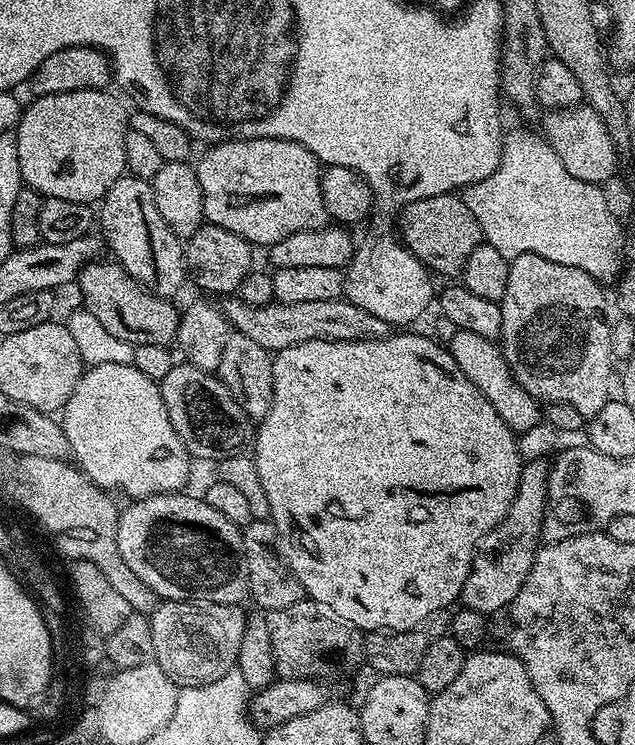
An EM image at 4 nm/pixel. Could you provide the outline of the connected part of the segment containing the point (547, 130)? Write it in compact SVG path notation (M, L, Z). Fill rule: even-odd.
M587 106L557 108L549 111L545 116L548 117L544 120L542 136L553 148L558 158L562 160L567 173L572 174L581 182L599 186L603 186L609 179L617 175L618 153L616 147L606 130L606 125L602 123L602 118L598 118L598 114L594 114L592 108Z

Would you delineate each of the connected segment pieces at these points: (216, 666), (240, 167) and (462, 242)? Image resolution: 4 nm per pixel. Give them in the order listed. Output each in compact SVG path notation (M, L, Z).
M165 600L157 603L150 614L150 635L154 638L154 663L180 688L193 688L220 680L222 674L236 668L238 650L242 646L246 612L235 604L201 604L190 600Z
M254 138L253 140L224 140L220 144L211 145L207 151L208 153L200 161L195 161L194 164L198 186L202 186L204 218L207 223L214 226L222 226L222 230L230 230L234 234L238 234L243 240L248 241L253 246L259 246L259 244L267 246L274 242L282 242L282 238L290 238L290 234L298 234L311 228L325 227L329 214L322 202L322 186L320 185L322 165L314 154L310 154L310 150L306 150L306 146L302 146L298 142L279 140L278 138Z
M450 192L438 194L434 198L418 198L418 202L407 204L398 217L398 237L400 243L411 251L414 258L420 260L430 273L436 276L452 276L448 278L456 278L463 273L466 258L470 258L470 254L474 254L474 250L482 242L477 218L471 214L462 195Z

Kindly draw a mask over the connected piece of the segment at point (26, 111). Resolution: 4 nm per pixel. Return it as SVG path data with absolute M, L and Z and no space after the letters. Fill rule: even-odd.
M87 88L86 90L74 90L73 92L63 92L62 94L46 94L45 96L35 97L32 105L25 107L20 114L20 120L14 129L16 141L18 142L18 166L22 166L22 178L24 184L34 191L39 192L41 197L62 198L65 202L82 202L89 206L95 205L104 199L104 196L114 186L114 182L119 176L126 172L126 134L128 133L128 112L123 108L114 97L111 91L98 88Z

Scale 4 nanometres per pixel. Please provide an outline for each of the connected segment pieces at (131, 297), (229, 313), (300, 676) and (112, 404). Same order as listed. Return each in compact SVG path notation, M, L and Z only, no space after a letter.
M95 260L80 271L78 296L82 301L83 311L94 314L94 318L98 318L98 322L102 322L106 330L110 330L113 341L121 345L171 345L176 339L181 315L178 308L172 305L173 301L148 292L122 265L115 262L107 264L106 260Z
M228 298L222 311L232 332L246 334L273 354L302 342L311 340L381 340L389 335L390 325L366 310L352 305L347 299L323 300L322 302L273 302L266 306L250 306L238 298Z
M307 598L286 606L286 610L267 613L270 646L276 663L276 674L282 680L319 680L332 682L335 676L352 672L365 663L365 633L346 623L330 606Z
M117 359L91 365L81 372L78 386L74 386L74 394L70 394L64 403L62 423L71 459L85 476L89 476L102 489L113 493L125 492L128 498L157 496L163 492L181 491L192 472L193 457L182 438L178 438L166 414L166 402L162 402L159 383L146 378L146 374L142 374L142 370L135 368L131 362L123 364Z

